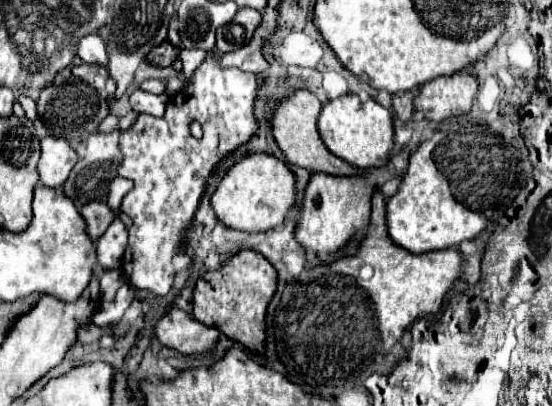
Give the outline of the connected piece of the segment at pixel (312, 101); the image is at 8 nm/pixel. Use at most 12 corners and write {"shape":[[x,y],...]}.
{"shape":[[296,90],[274,110],[272,134],[306,170],[354,176],[318,134],[322,102]]}

